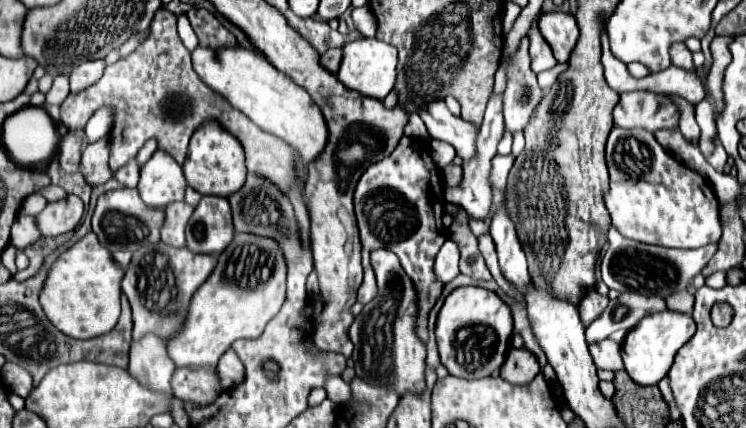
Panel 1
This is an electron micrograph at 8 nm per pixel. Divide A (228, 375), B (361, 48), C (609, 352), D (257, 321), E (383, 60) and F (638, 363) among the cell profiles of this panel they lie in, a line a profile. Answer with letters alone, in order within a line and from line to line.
A
B E
C
D
F

